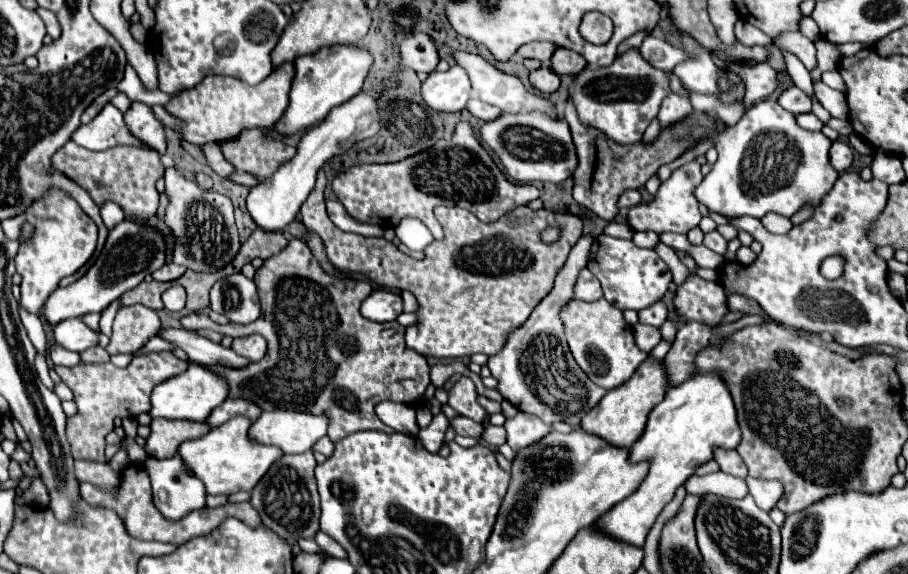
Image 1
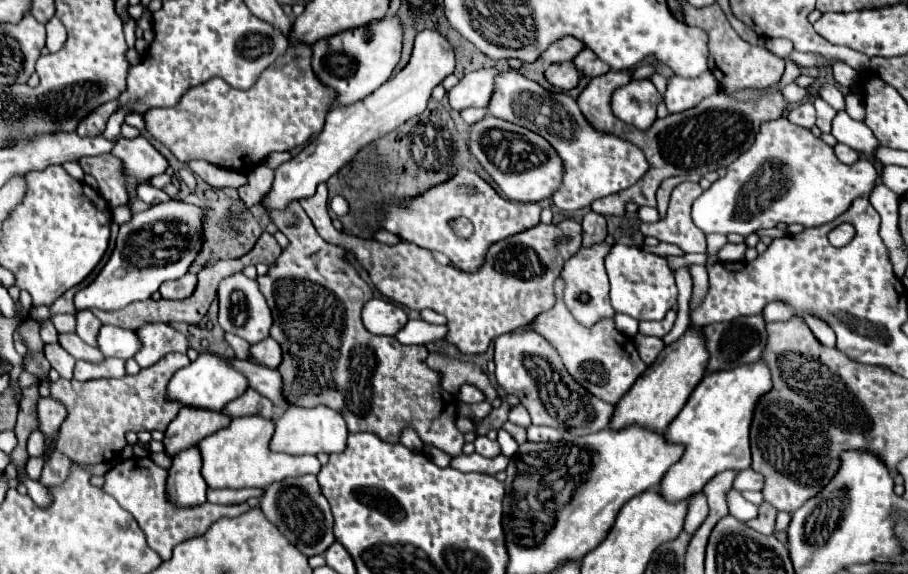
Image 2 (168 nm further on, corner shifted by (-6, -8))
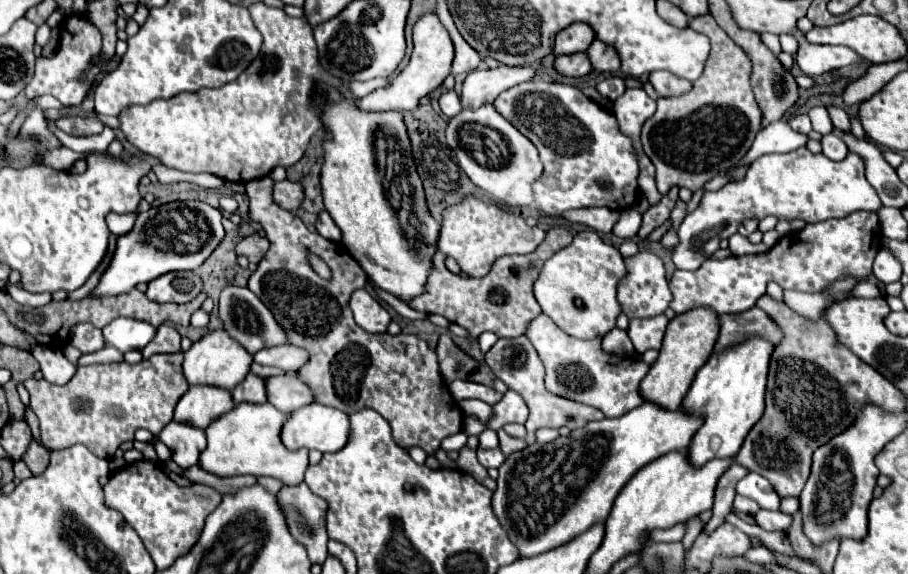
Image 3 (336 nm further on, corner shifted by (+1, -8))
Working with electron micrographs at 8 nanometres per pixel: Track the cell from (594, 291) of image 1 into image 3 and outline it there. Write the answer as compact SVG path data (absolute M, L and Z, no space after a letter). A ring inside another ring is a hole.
M584 230L576 234L568 248L546 260L534 282L534 296L544 314L550 316L566 334L580 340L604 338L606 332L616 326L616 318L622 312L616 290L624 276L626 266L620 252L614 246L604 244L594 230Z

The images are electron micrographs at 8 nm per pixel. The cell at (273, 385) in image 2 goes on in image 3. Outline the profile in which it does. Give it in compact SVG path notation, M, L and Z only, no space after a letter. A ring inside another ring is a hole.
M292 374L268 378L266 390L268 390L268 402L280 408L282 412L292 412L314 402L310 386Z

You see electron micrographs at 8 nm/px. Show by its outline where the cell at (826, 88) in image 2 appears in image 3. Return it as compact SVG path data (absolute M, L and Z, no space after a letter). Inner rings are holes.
M830 106L828 112L830 112L830 118L832 118L832 122L834 122L834 128L844 130L844 132L850 132L850 118L848 118L848 114L846 114L842 108Z

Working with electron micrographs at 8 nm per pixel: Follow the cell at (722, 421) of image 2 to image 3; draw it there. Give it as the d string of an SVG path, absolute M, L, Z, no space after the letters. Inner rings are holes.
M752 336L728 350L714 352L698 370L692 388L682 402L682 406L690 408L690 412L704 416L704 424L688 446L688 456L694 466L702 466L712 458L732 458L738 454L746 434L762 418L766 376L772 352L774 344L770 340L764 336Z

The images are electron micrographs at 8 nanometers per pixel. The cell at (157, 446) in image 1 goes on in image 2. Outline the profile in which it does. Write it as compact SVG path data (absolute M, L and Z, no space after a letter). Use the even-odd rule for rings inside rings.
M181 408L165 430L165 452L173 458L177 452L197 446L205 436L225 428L231 420L221 412L205 412L199 408Z

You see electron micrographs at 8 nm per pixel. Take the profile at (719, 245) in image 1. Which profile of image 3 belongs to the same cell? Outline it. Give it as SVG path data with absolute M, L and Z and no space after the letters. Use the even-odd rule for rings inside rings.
M736 233L729 238L728 248L735 256L765 252L769 249L762 242L759 244L752 244L748 238L743 237L739 233Z

